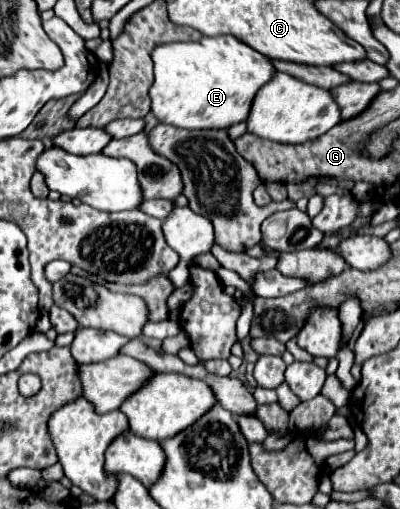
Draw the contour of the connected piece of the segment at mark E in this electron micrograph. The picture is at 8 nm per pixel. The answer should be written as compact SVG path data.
M202 37L196 43L164 43L152 51L154 83L150 87L152 113L160 123L180 129L228 129L234 123L246 121L254 95L266 85L272 75L272 63L258 51L242 45L236 37Z

